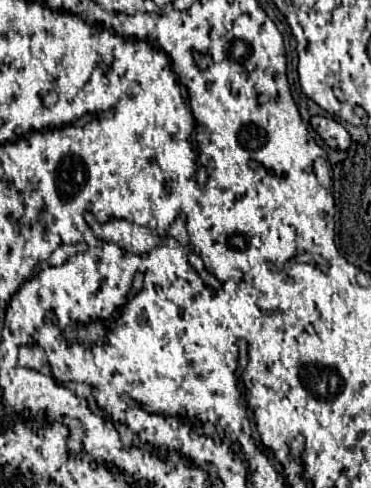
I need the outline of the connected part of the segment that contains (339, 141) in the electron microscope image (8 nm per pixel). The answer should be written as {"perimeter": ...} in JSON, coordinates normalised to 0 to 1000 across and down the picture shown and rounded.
{"perimeter":[[[838,240],[838,260],[871,281],[871,289],[892,301],[892,305],[919,305],[930,309],[946,297],[946,277],[935,273],[935,264],[903,248],[898,240]]]}

